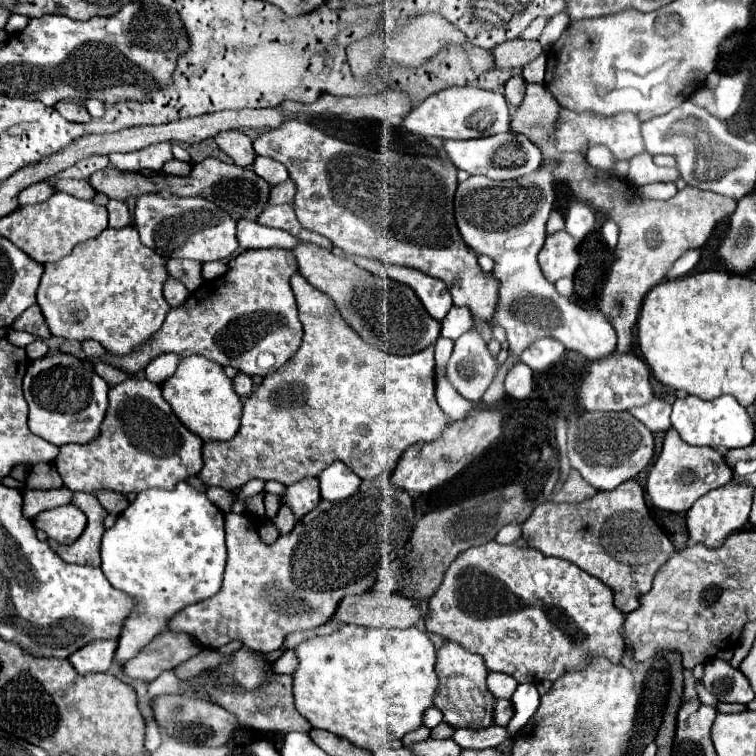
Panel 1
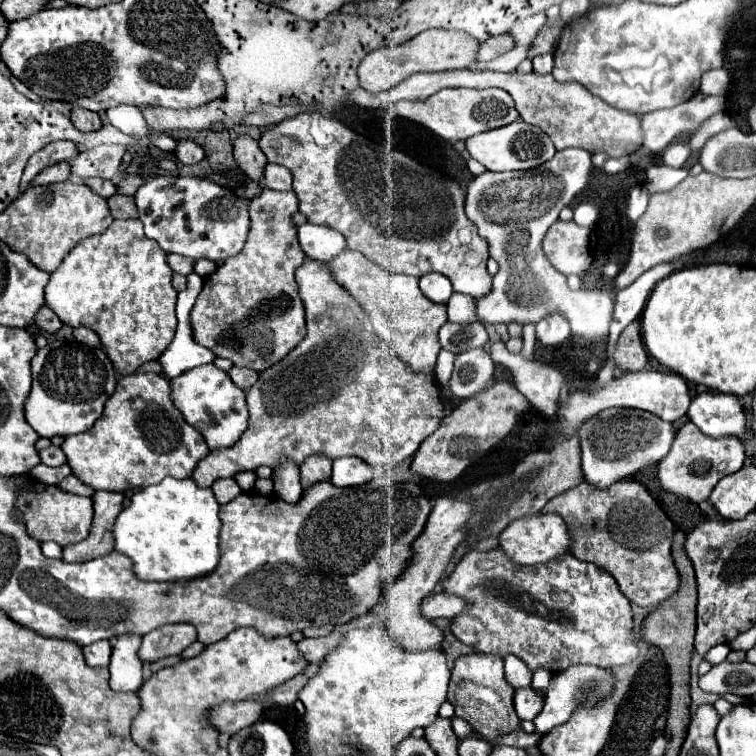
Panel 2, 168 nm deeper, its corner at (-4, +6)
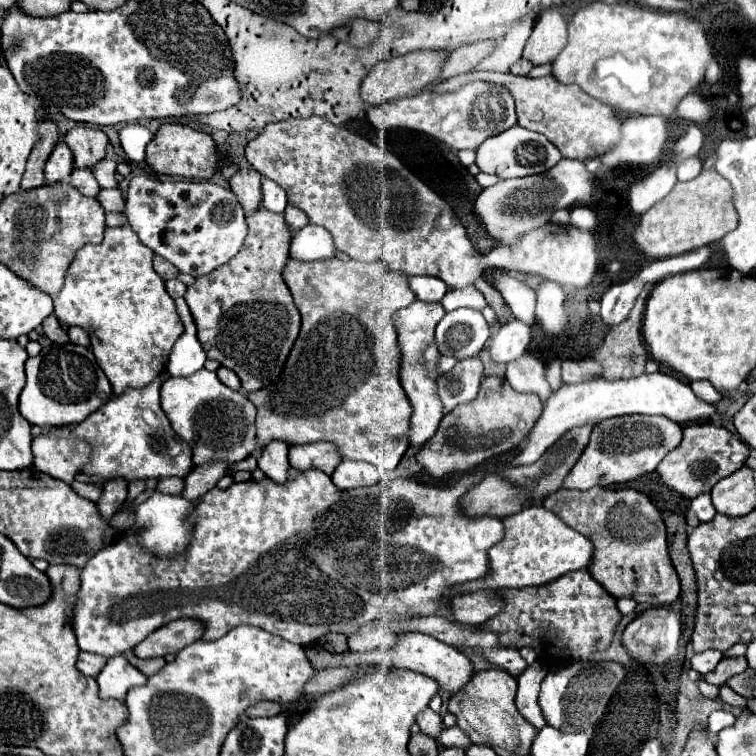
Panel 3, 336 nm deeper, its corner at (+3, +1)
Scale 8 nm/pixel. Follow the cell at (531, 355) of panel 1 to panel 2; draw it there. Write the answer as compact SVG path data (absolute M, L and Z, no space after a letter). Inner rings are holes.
M553 312L537 322L537 342L541 346L563 344L571 334L569 322L561 312Z

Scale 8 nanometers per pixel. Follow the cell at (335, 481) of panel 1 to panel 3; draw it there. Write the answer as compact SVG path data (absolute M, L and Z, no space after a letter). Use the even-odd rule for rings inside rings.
M342 461L332 473L332 481L338 489L354 489L378 483L378 471L364 461Z

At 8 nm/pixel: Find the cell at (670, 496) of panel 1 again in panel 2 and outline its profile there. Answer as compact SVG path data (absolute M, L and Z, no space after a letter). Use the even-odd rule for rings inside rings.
M687 422L679 428L675 446L671 448L671 454L659 462L659 482L667 492L673 492L681 498L687 498L695 504L709 498L715 484L731 474L737 472L745 464L745 448L743 442L735 436L723 436L723 438L711 438L703 434L693 422Z

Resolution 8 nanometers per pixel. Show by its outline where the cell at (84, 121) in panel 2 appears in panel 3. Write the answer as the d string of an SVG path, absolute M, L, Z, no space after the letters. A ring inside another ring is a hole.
M76 125L64 135L64 143L68 143L74 153L74 165L90 169L106 155L108 137L102 129Z

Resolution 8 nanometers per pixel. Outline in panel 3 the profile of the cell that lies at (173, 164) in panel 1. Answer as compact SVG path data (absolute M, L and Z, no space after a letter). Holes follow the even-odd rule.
M164 123L158 129L152 143L146 147L146 163L158 173L178 175L178 177L186 177L186 179L206 179L206 177L214 175L214 171L216 171L218 153L216 153L212 137L208 133L194 131L184 125Z

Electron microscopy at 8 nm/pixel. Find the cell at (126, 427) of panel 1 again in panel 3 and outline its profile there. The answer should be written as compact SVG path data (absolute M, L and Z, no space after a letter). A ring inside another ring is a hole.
M160 377L142 389L128 387L122 395L114 395L100 411L94 411L84 423L72 427L72 439L90 443L90 459L82 467L88 477L98 477L100 485L112 479L148 481L166 477L186 477L192 465L192 447L178 439L160 407Z

